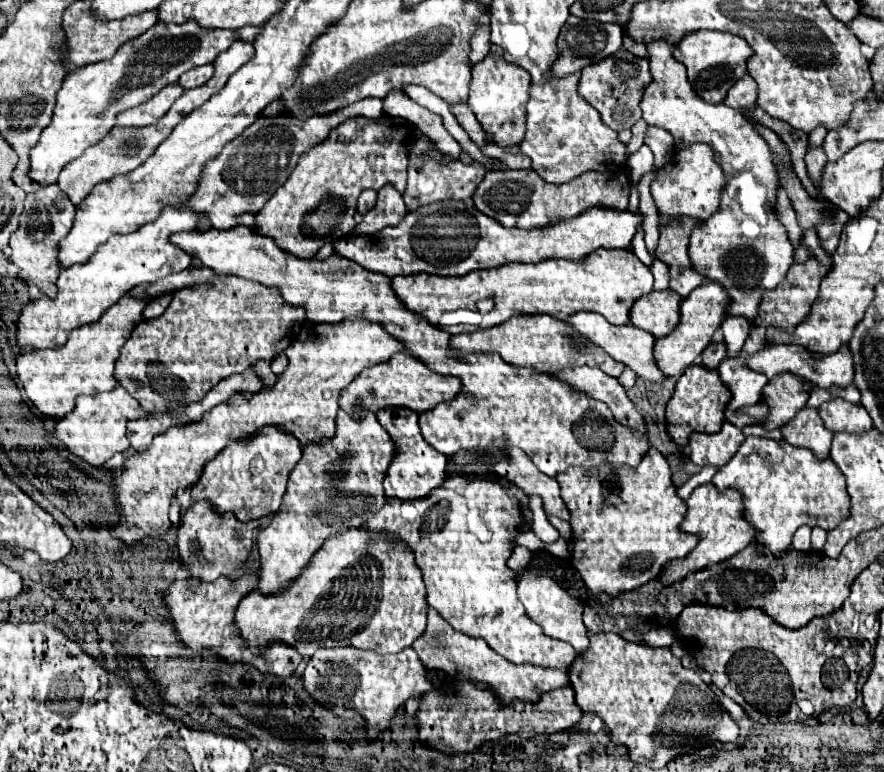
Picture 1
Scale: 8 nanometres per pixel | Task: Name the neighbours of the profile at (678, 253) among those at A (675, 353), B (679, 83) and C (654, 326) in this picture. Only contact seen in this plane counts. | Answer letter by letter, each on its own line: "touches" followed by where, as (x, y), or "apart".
A: touches (694, 288)
B: touches (689, 256)
C: touches (676, 292)

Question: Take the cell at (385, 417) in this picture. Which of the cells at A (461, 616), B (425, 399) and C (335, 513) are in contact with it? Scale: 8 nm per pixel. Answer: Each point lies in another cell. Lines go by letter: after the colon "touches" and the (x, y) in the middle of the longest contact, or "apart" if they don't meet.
A: touches (428, 493)
B: touches (398, 406)
C: touches (393, 451)

